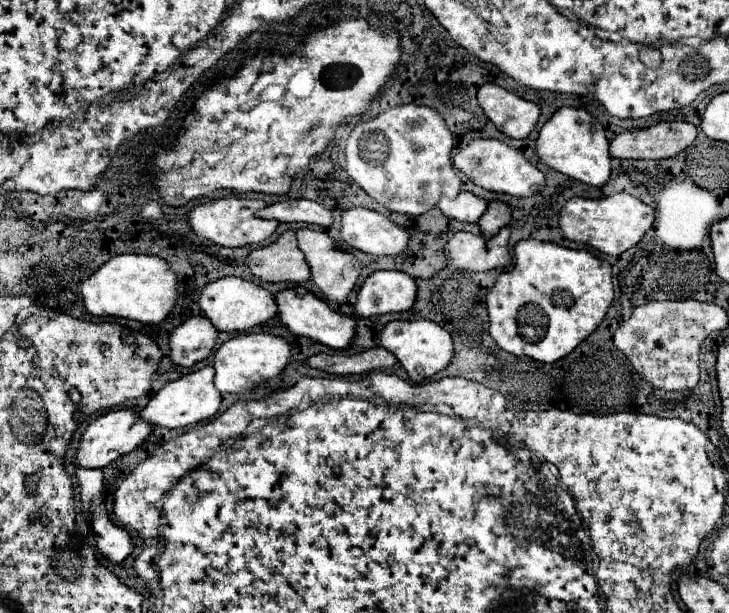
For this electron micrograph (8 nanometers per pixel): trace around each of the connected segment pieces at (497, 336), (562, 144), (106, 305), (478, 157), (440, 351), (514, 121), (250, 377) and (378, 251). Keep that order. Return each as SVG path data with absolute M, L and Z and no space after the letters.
M520 240L514 246L514 268L500 274L494 288L486 298L490 316L490 336L496 344L516 356L530 356L538 362L554 364L568 356L584 338L588 338L604 320L608 306L614 298L612 290L612 268L608 262L600 262L588 250L564 248L552 242Z
M560 108L542 128L536 140L536 156L556 172L590 186L604 186L610 176L608 140L600 122L582 108Z
M122 254L110 258L82 282L84 308L92 316L114 316L142 324L162 322L176 302L176 276L158 256Z
M472 140L462 152L456 154L454 168L466 174L480 188L510 194L516 198L534 196L546 186L546 176L534 164L530 164L516 148L510 148L500 140Z
M394 320L394 322L388 322L380 332L380 344L396 356L398 364L408 372L412 382L428 380L430 376L434 376L436 372L446 368L452 354L454 354L450 334L442 326L428 322L428 320L416 320L416 322Z
M484 84L478 92L478 104L508 138L526 138L540 116L536 104L518 98L498 84Z
M240 334L236 338L226 340L214 354L214 386L226 394L226 392L242 392L252 388L254 384L260 384L268 378L276 378L286 364L290 362L290 344L284 338L272 336L272 334Z
M366 208L344 210L340 234L350 248L372 256L396 256L408 248L408 232L404 228Z

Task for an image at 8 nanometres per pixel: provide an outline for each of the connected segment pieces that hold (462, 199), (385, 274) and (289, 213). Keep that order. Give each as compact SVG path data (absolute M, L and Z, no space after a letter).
M460 192L454 200L442 198L438 202L438 208L444 216L462 222L478 222L480 216L486 212L486 206L486 200L474 196L472 192Z
M376 270L358 290L356 314L360 318L404 312L416 300L416 282L406 272Z
M282 200L276 204L268 204L264 210L258 212L260 218L270 218L278 222L304 222L328 228L332 224L332 214L326 206L314 200Z

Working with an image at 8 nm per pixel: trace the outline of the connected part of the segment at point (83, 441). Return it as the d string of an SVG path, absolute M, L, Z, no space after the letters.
M114 410L108 414L98 416L94 422L88 424L84 434L80 436L80 444L76 448L76 466L80 468L102 468L114 462L116 458L132 452L138 444L146 440L152 426L136 416L132 410Z

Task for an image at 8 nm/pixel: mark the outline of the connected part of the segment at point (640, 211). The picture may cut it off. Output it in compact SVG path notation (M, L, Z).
M624 192L598 200L570 198L560 210L560 230L564 238L578 244L588 244L610 256L620 256L628 248L636 246L644 236L644 232L650 230L652 222L654 222L654 208L644 204L636 196Z

